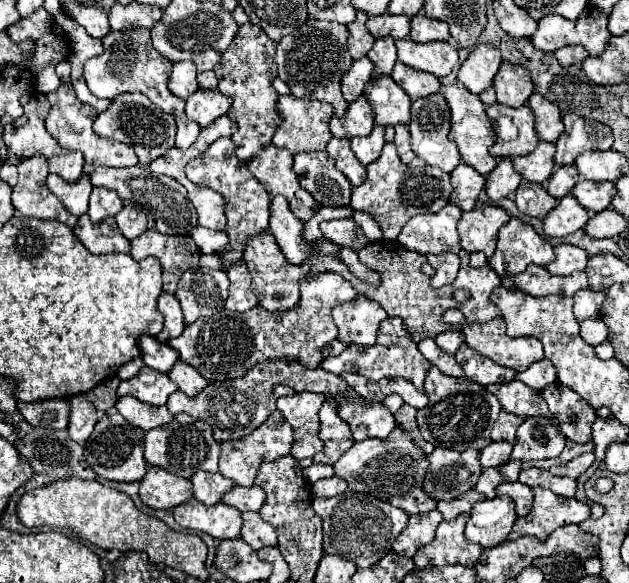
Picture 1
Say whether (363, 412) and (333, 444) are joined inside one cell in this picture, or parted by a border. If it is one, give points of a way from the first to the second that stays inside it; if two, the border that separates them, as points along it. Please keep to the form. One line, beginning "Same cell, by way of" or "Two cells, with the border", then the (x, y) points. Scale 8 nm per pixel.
Two cells, with the border (338, 401), (338, 415), (340, 415), (340, 417), (350, 426), (355, 442)

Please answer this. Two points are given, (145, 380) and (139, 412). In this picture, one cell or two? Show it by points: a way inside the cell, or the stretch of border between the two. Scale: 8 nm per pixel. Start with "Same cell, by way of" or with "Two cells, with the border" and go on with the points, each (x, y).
Two cells, with the border (119, 398), (125, 396), (132, 396), (133, 398), (139, 399), (141, 402), (149, 403), (153, 406), (166, 406)

